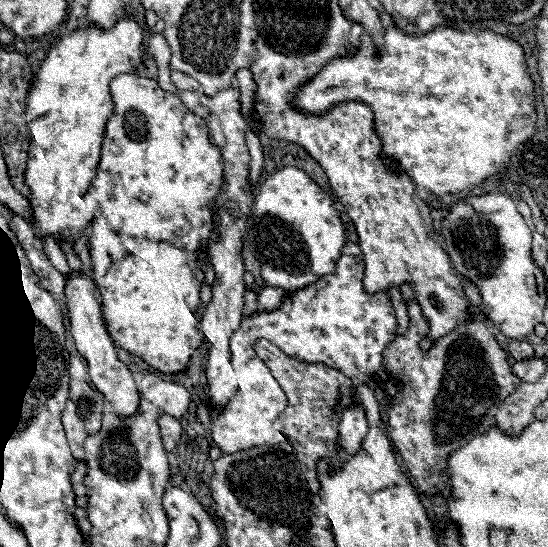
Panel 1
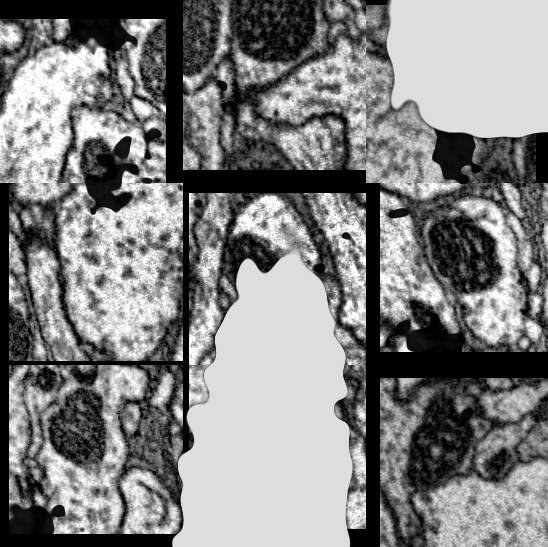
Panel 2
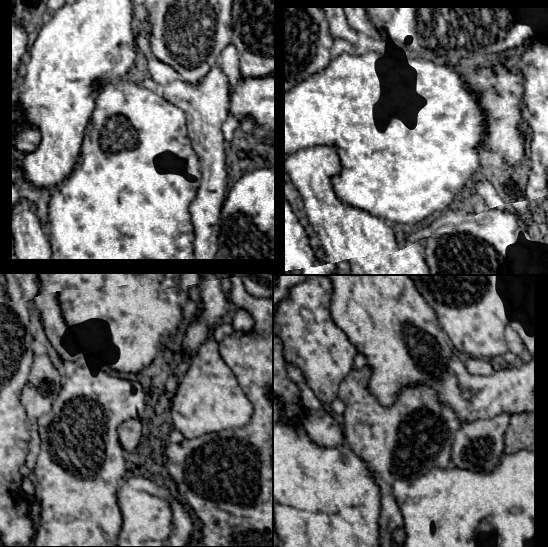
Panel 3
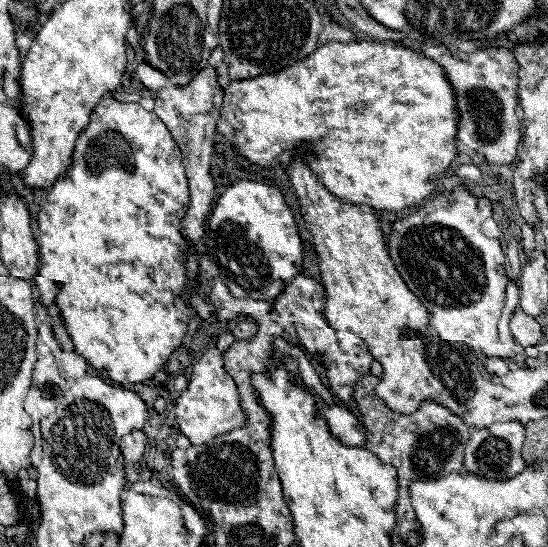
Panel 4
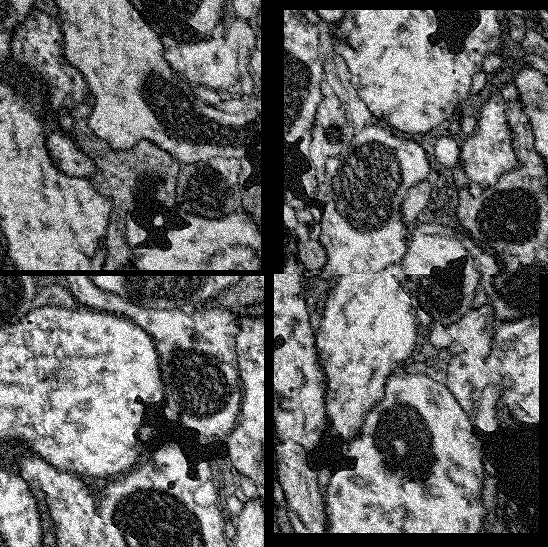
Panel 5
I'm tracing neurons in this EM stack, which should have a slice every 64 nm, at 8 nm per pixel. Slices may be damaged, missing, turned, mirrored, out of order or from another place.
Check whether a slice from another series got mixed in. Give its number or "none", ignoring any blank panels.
none

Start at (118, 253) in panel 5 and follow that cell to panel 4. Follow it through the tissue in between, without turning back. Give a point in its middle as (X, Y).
(428, 445)

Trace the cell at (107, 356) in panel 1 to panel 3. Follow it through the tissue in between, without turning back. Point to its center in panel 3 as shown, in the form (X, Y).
(34, 251)

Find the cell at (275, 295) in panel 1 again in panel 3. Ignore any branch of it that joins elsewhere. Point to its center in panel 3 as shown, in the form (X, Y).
(242, 321)

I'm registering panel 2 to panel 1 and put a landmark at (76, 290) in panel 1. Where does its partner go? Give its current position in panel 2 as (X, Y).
(40, 273)

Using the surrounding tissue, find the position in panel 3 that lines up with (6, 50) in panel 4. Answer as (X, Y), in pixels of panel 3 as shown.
(18, 38)

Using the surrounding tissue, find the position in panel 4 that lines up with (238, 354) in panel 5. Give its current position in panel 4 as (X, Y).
(524, 87)

